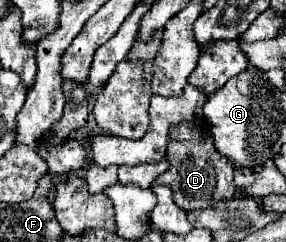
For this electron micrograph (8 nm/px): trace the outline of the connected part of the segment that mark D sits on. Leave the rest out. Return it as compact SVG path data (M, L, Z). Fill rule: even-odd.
M177 125L173 133L169 133L169 153L165 159L169 161L169 169L159 175L153 183L155 185L167 185L173 191L173 201L177 207L185 211L197 211L207 209L223 199L229 199L237 193L233 185L233 165L225 161L215 149L213 149L213 137L207 127L203 125Z

